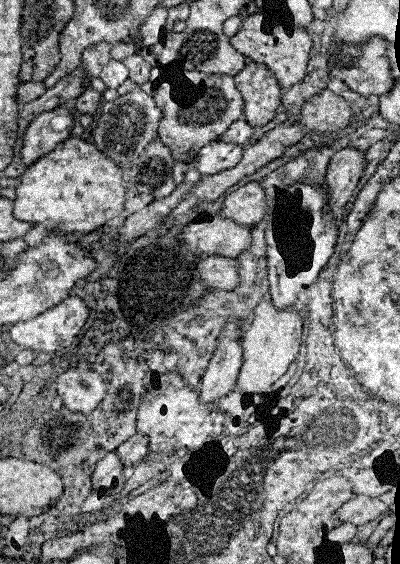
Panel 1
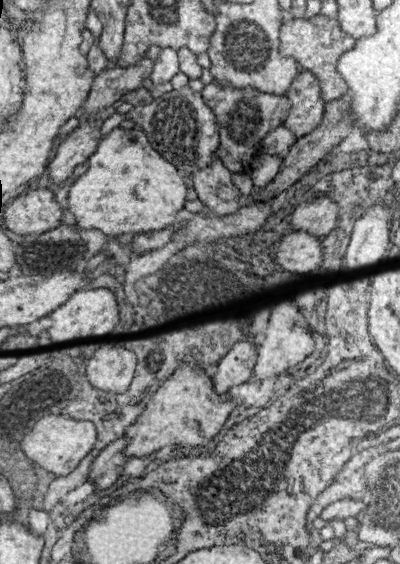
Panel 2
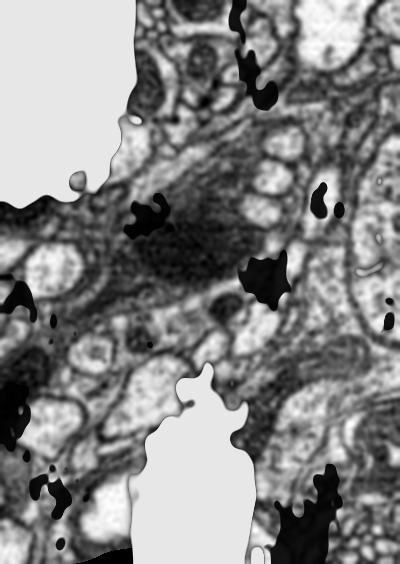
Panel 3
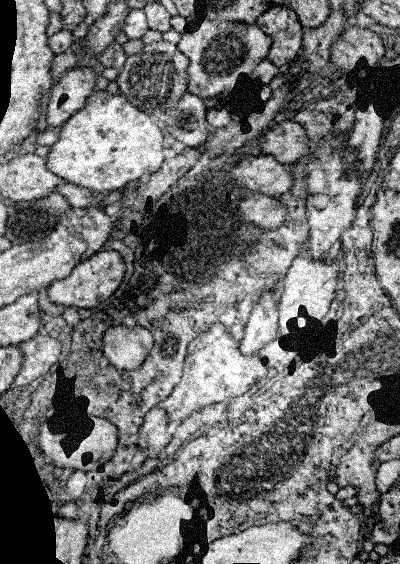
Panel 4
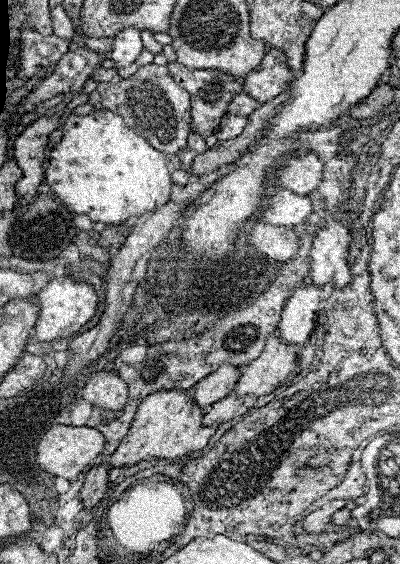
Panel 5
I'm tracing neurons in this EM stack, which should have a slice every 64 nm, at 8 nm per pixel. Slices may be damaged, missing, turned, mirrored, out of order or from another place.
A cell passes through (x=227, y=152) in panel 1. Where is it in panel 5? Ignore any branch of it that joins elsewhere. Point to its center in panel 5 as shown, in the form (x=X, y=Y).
(x=232, y=127)

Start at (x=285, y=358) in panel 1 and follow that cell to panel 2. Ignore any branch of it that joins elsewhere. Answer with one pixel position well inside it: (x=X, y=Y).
(x=290, y=338)

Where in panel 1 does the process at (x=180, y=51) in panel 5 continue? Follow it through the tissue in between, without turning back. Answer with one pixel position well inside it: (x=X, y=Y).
(x=203, y=47)

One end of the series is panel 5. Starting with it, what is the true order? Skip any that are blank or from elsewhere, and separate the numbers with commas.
5, 3, 2, 4, 1

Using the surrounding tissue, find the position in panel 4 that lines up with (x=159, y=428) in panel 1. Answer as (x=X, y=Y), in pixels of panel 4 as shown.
(x=207, y=373)

